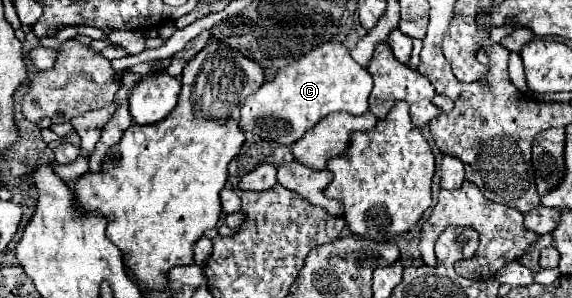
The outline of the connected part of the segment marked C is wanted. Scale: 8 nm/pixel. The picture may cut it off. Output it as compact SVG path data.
M323 43L311 49L307 55L291 61L271 81L265 81L259 91L249 95L241 107L241 129L255 133L265 141L279 141L281 145L293 145L315 123L335 111L347 111L351 115L367 113L367 99L373 89L371 75L353 61L349 49L343 43Z

